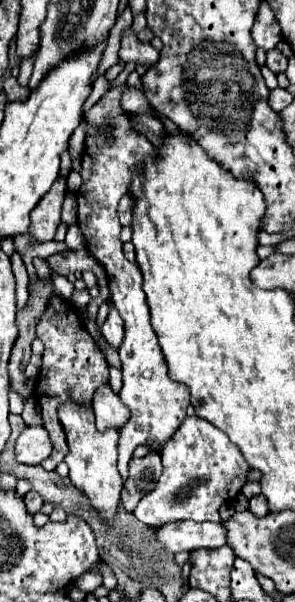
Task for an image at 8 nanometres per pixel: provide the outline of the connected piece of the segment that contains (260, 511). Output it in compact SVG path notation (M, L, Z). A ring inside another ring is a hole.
M263 494L253 496L253 498L249 500L249 512L253 512L255 516L265 516L265 514L269 512L269 508L267 508L267 500L263 498Z

